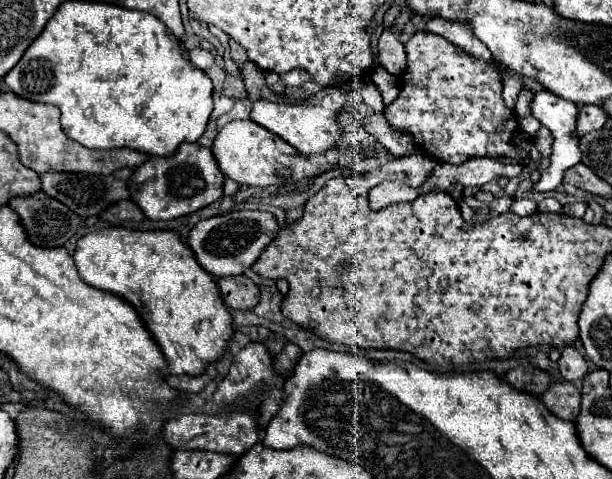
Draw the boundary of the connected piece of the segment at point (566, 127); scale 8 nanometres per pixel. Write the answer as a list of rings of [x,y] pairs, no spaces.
[[[540,91],[534,95],[532,101],[532,113],[536,115],[536,119],[540,119],[542,125],[546,125],[552,131],[554,143],[552,143],[552,155],[550,155],[550,167],[542,171],[542,179],[540,183],[534,185],[536,193],[546,193],[546,191],[554,191],[560,183],[564,173],[578,165],[582,159],[582,151],[580,151],[580,137],[576,135],[576,121],[578,121],[578,107],[572,101],[560,99],[558,95],[550,93],[550,91]]]

